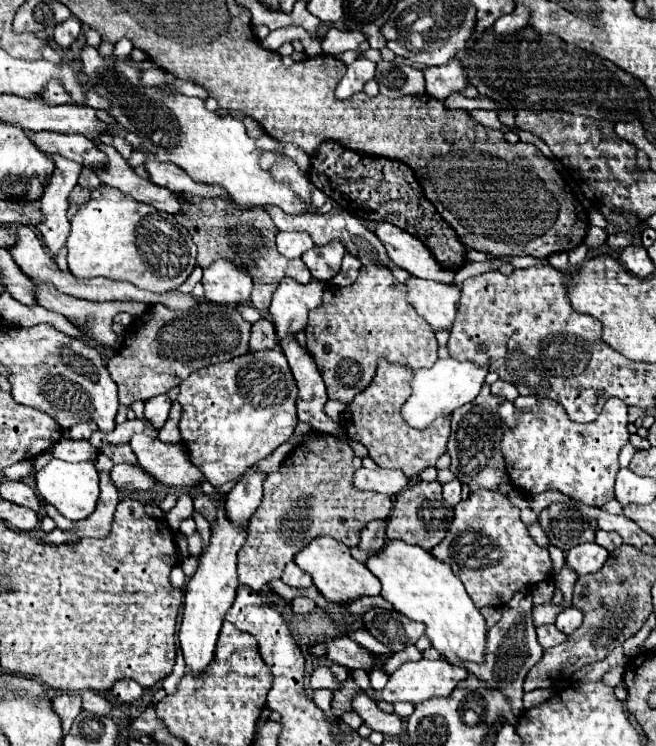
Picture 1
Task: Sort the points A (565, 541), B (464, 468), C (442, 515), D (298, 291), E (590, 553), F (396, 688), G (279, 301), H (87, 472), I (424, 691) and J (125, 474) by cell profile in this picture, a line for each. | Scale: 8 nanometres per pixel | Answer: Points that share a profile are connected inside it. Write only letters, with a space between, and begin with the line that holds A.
A
B
C
D G
E
F I
H
J

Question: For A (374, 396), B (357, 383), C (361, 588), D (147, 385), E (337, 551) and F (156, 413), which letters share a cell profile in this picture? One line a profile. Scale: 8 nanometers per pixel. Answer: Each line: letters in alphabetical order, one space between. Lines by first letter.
A
B
C E
D
F

